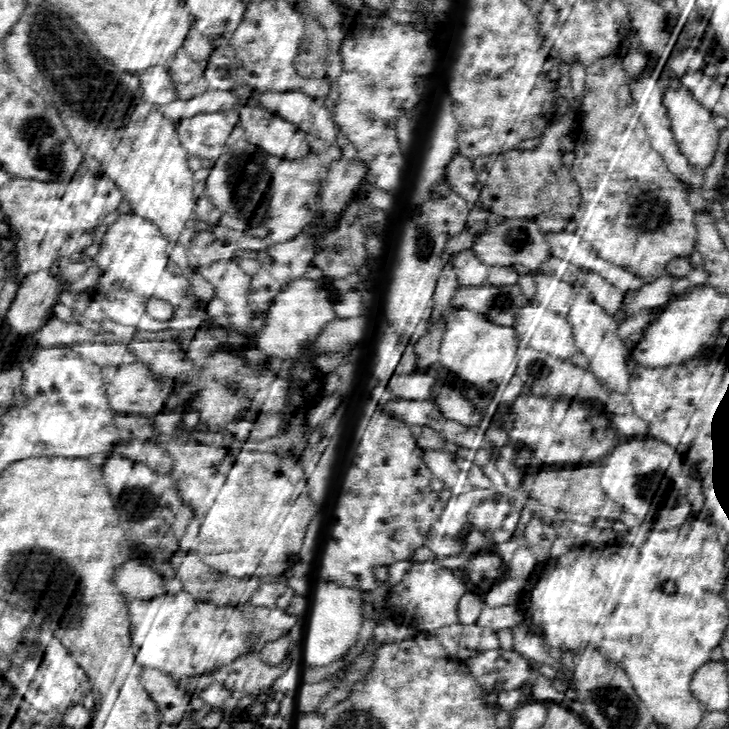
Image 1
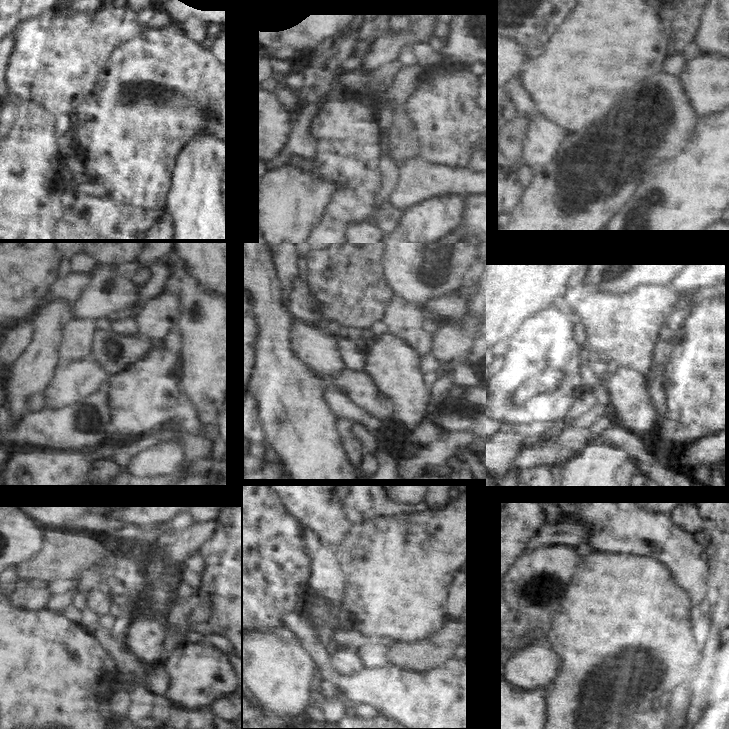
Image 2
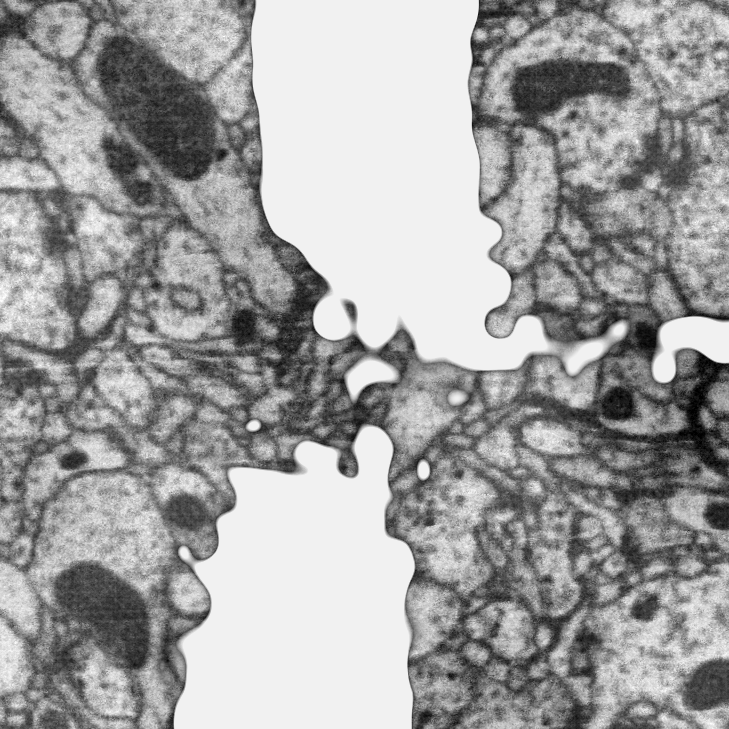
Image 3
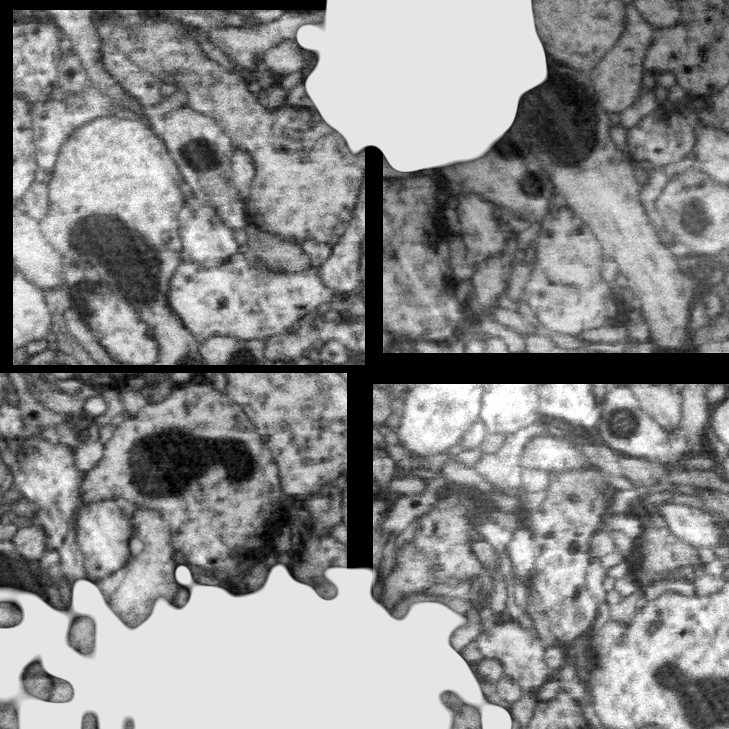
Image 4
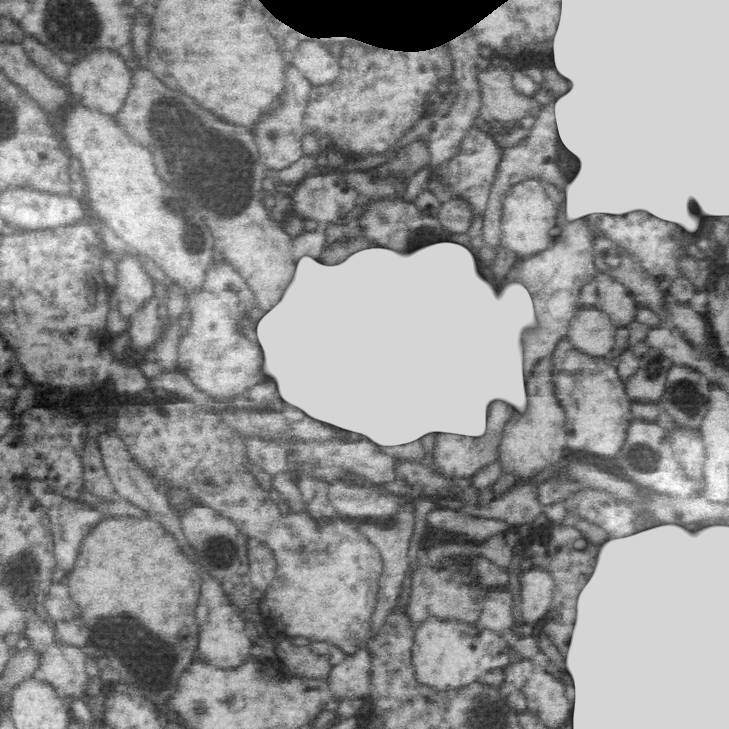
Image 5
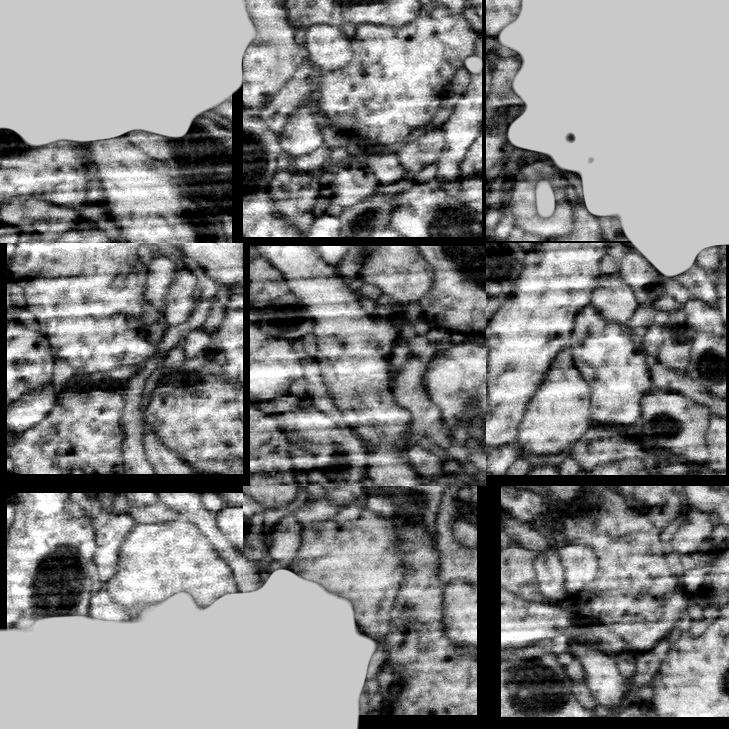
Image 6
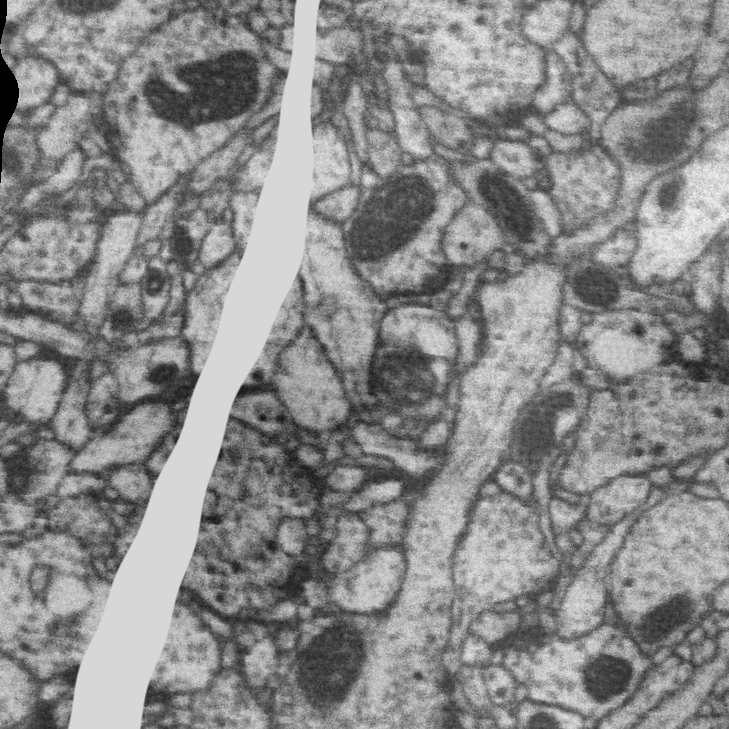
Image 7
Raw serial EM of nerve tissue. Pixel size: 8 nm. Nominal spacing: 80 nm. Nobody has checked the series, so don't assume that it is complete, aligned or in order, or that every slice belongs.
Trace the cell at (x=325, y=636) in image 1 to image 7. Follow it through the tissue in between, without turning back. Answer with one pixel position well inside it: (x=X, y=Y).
(x=370, y=588)

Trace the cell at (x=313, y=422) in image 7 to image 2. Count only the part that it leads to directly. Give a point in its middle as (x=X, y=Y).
(x=209, y=335)

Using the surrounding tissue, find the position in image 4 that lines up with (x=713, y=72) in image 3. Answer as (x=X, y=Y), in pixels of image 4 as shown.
(x=331, y=444)

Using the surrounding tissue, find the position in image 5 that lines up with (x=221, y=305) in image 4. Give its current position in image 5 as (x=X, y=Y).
(x=236, y=704)

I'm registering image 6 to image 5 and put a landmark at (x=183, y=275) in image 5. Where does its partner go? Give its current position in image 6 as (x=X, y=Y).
(x=215, y=257)

